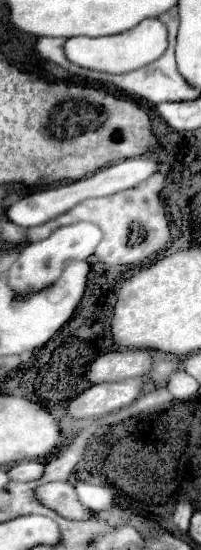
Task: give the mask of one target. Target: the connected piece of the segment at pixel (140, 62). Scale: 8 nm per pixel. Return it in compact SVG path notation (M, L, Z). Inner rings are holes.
M148 18L124 34L100 36L100 38L86 38L86 36L68 38L64 44L64 52L66 52L68 60L72 60L78 66L102 70L102 72L110 72L110 74L122 74L122 72L130 72L130 70L142 68L142 66L158 60L166 52L166 46L168 46L166 24L160 22L158 18Z

